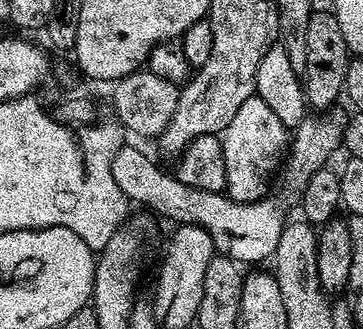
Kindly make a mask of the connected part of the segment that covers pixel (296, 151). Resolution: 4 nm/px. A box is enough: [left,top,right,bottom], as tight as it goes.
[111,111,341,267]

